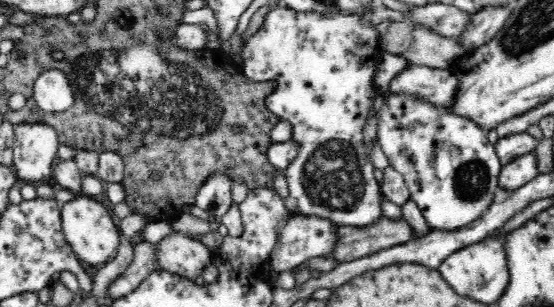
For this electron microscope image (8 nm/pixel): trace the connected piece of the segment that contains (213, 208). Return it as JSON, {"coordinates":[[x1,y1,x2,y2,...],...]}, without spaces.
{"coordinates":[[221,175,207,180,199,189,195,204,207,211,212,218,219,220,231,207,231,184]]}

